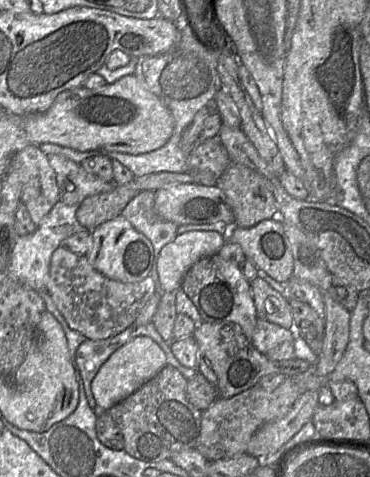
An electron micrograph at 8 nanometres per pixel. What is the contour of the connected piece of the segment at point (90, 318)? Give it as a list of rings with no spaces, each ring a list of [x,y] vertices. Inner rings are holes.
[[[59,246],[51,255],[46,291],[71,329],[87,339],[101,340],[122,332],[134,323],[156,292],[156,283],[150,275],[133,283],[110,279],[96,270],[85,256]]]

